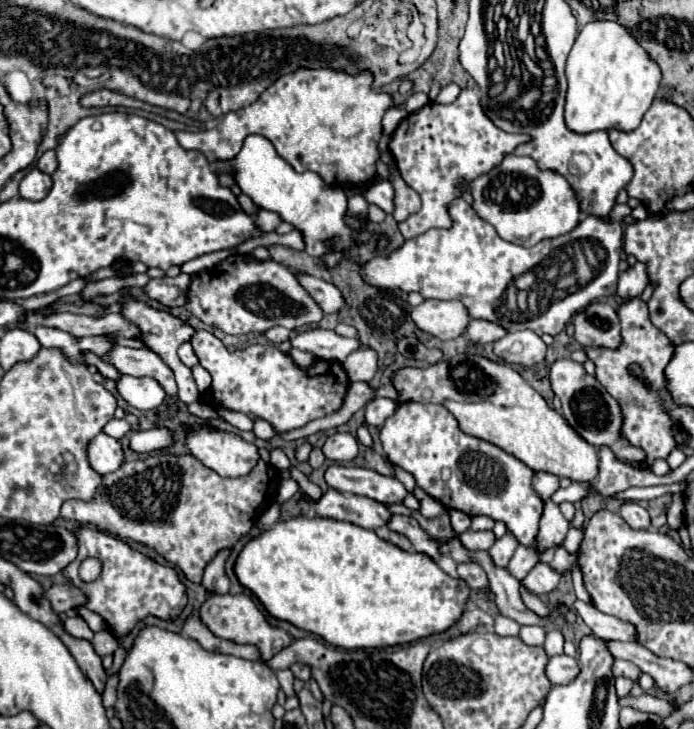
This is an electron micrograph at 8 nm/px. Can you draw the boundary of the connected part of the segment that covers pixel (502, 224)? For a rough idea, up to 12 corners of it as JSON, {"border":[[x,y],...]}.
{"border":[[507,154],[469,186],[475,214],[535,246],[579,224],[567,180]]}

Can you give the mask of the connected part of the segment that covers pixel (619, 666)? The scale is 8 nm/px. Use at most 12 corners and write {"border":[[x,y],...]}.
{"border":[[615,660],[615,676],[639,678],[641,670],[627,660]]}

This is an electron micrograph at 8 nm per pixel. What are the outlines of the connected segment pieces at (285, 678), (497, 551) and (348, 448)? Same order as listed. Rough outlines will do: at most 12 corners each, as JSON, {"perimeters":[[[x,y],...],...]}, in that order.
{"perimeters":[[[279,670],[277,680],[287,696],[293,696],[293,676],[289,670]],[[511,532],[495,540],[489,554],[505,568],[517,546]],[[335,432],[323,444],[323,454],[333,462],[357,456],[357,438]]]}

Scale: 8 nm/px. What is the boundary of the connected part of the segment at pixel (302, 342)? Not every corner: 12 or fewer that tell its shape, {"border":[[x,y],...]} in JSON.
{"border":[[313,328],[291,338],[291,348],[343,362],[357,338]]}

